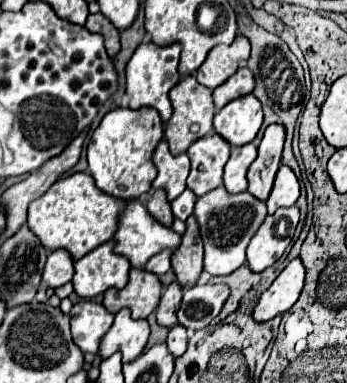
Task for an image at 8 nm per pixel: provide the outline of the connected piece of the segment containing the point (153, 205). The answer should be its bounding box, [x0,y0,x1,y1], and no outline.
[147,189,173,227]

